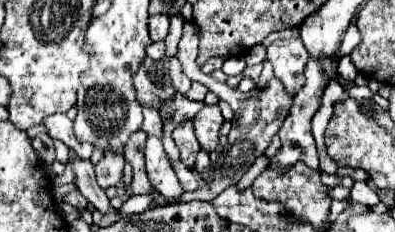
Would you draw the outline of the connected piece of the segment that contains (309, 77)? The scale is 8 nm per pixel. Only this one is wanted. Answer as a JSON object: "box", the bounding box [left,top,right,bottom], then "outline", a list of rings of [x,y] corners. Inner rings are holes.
{"box":[272,57,336,169],"outline":[[[310,57],[308,63],[306,63],[306,69],[304,69],[304,77],[306,77],[306,83],[294,95],[294,105],[290,109],[290,115],[286,117],[284,125],[278,131],[278,137],[282,139],[282,149],[272,157],[272,167],[274,169],[286,169],[286,165],[294,165],[296,161],[304,161],[312,169],[318,169],[318,153],[316,153],[316,143],[314,143],[312,131],[310,131],[310,119],[320,109],[322,91],[326,89],[326,85],[330,83],[330,79],[336,77],[336,75],[328,75],[322,69],[322,63],[316,57]]]}

